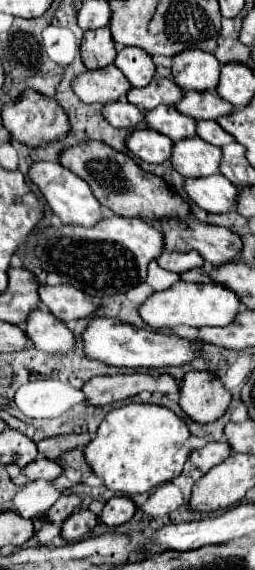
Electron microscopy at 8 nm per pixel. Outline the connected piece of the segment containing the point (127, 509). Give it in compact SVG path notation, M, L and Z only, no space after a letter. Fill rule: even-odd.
M113 496L105 502L105 508L101 512L101 520L107 524L107 526L119 526L127 520L131 520L131 516L135 514L137 506L131 498L127 496Z

